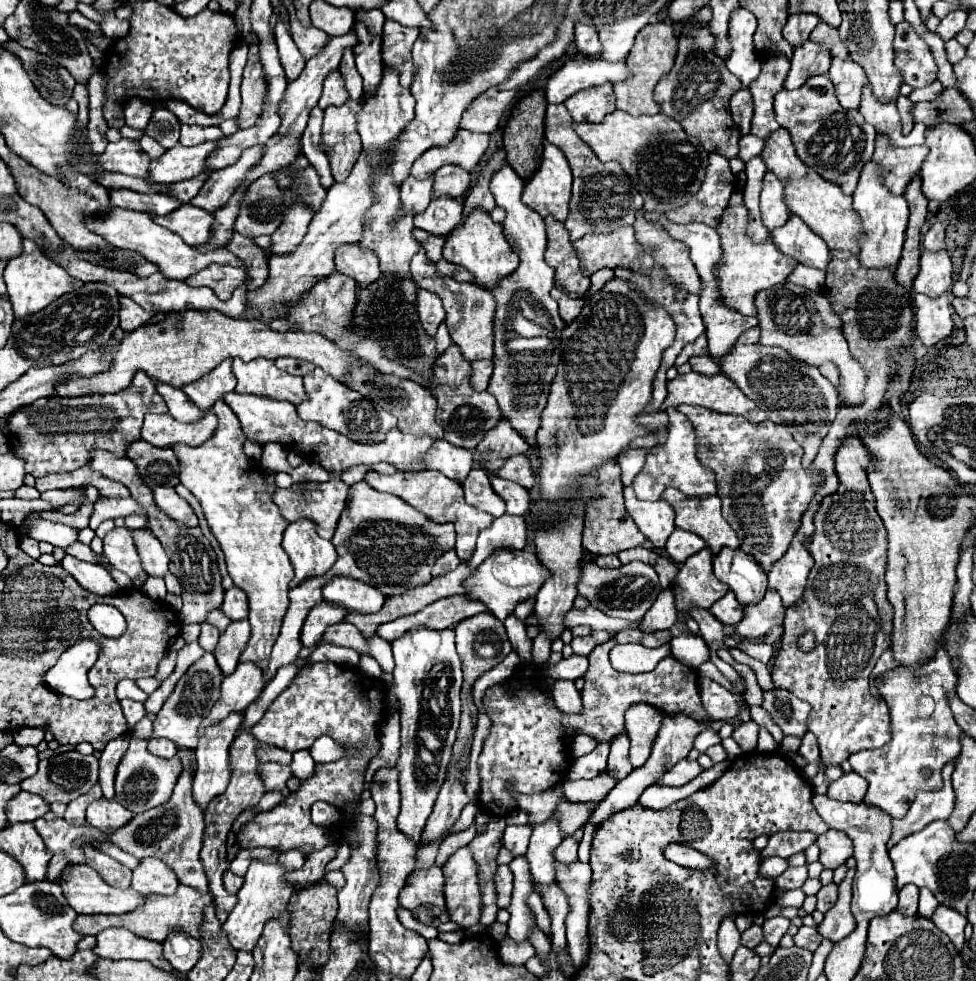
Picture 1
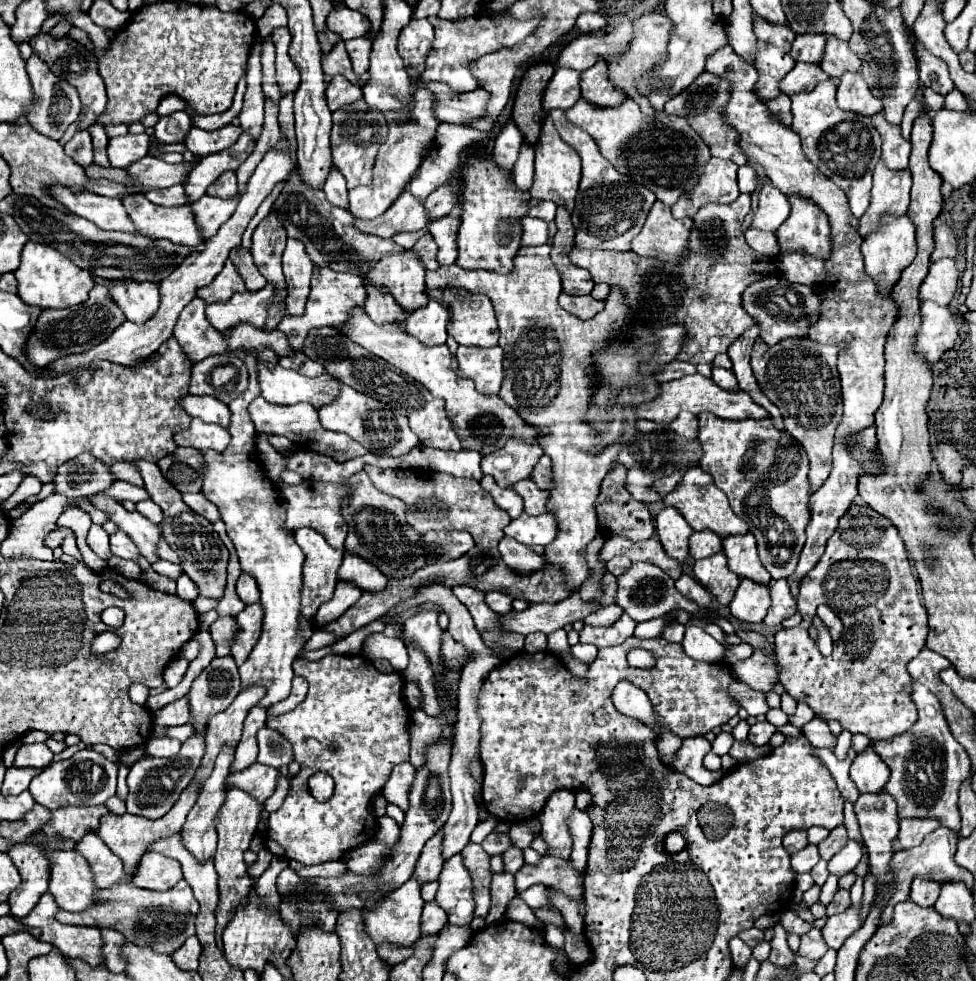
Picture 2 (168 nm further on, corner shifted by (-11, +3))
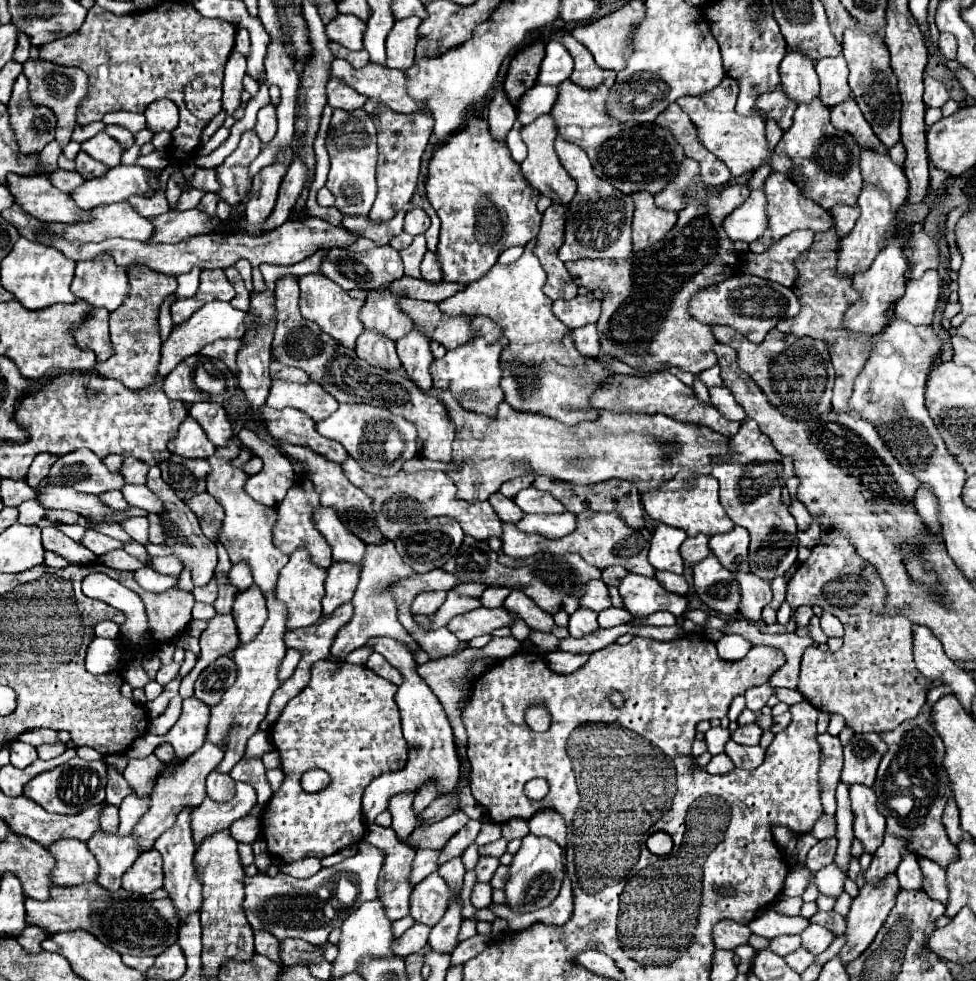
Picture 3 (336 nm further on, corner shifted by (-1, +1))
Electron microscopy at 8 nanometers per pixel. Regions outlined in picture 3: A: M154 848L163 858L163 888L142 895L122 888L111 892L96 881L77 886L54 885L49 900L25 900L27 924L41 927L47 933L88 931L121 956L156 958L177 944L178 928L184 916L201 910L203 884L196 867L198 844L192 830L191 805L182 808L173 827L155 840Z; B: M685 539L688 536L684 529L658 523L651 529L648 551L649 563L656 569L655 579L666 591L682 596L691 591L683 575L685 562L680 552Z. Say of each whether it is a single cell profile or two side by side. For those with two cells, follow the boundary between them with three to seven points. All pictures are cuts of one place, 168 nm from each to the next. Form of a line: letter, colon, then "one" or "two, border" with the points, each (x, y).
A: two, border (163, 888), (177, 907), (180, 921)
B: two, border (656, 570), (662, 569), (682, 574)

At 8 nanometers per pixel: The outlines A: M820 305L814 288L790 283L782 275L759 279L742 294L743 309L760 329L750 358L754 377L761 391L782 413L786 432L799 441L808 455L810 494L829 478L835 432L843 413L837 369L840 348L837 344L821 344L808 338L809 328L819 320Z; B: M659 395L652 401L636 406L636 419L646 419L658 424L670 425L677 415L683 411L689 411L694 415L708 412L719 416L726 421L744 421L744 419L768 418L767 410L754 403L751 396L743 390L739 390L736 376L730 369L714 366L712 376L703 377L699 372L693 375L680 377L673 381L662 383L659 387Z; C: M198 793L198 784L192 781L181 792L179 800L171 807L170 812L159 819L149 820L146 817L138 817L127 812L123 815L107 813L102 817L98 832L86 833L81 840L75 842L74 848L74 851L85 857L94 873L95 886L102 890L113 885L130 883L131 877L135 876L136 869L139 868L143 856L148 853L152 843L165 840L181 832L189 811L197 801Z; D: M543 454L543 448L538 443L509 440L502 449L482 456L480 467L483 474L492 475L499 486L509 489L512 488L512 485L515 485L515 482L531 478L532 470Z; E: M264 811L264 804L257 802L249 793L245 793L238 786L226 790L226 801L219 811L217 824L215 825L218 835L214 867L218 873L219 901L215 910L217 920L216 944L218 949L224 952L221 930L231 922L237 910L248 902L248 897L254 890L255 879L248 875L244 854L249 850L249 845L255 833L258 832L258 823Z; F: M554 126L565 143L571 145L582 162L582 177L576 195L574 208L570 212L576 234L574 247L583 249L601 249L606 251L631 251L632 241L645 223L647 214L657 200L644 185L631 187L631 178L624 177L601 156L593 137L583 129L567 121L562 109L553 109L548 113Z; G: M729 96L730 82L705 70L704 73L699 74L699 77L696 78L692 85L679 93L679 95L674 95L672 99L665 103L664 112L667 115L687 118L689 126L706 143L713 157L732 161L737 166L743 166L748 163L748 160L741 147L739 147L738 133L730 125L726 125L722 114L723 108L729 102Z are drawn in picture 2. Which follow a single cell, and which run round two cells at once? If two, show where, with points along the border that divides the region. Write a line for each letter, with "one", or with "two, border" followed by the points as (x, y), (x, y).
A: two, border (807, 337), (787, 337), (772, 345), (759, 338)
B: two, border (709, 378), (724, 389), (738, 390)
C: two, border (97, 833), (104, 844), (121, 861), (125, 871), (131, 876)
D: one
E: one
F: one
G: one

